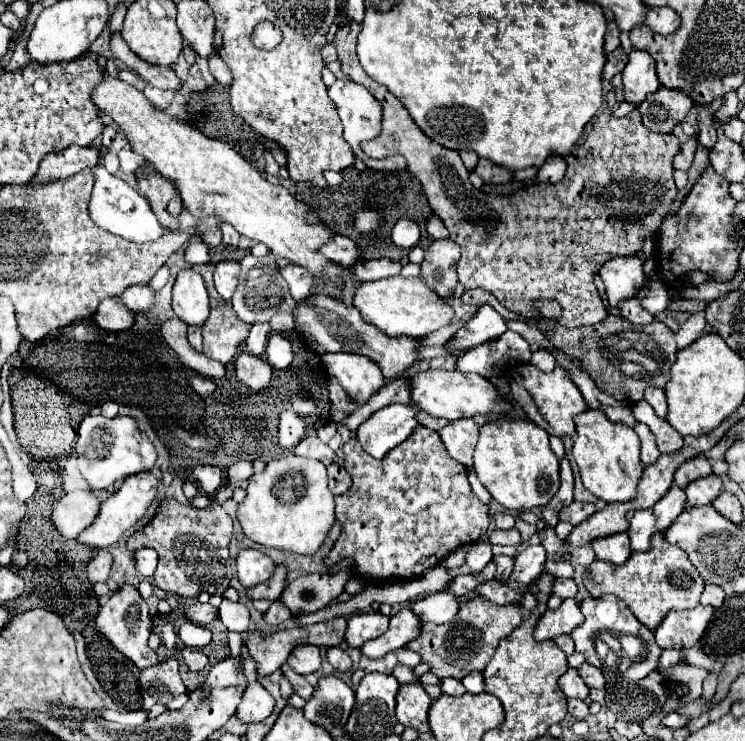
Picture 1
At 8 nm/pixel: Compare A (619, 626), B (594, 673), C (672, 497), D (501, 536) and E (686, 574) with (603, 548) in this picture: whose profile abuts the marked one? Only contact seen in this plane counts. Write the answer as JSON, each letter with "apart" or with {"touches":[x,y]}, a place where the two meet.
{"A":"apart","B":"apart","C":{"touches":[629,540]},"D":"apart","E":{"touches":[614,563]}}

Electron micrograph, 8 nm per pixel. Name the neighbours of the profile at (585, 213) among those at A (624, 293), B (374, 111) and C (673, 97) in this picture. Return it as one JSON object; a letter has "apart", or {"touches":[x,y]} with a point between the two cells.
{"A":{"touches":[614,257]},"B":{"touches":[380,130]},"C":{"touches":[647,127]}}

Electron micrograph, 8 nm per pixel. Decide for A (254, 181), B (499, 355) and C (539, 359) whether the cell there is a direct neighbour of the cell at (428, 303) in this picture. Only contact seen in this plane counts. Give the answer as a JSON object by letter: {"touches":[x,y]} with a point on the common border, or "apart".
{"A":{"touches":[354,294]},"B":"apart","C":"apart"}

